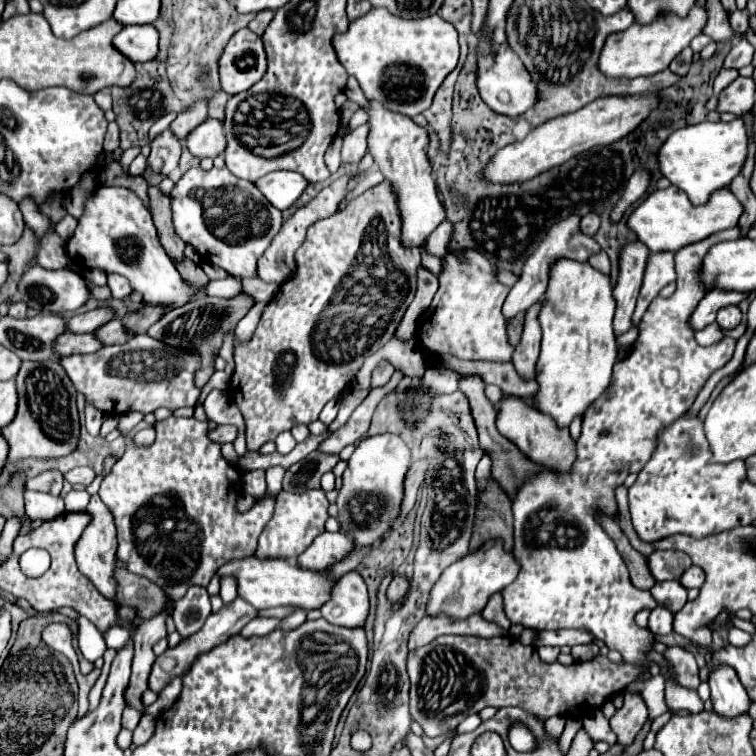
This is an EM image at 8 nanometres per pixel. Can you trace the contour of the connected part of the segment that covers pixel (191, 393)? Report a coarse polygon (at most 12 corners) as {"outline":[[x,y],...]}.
{"outline":[[149,335],[63,357],[105,415],[195,407],[199,359]]}

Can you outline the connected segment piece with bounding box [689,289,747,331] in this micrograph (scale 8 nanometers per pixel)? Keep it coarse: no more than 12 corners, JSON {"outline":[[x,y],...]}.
{"outline":[[709,291],[689,317],[689,327],[701,331],[715,321],[721,307],[739,305],[747,295]]}

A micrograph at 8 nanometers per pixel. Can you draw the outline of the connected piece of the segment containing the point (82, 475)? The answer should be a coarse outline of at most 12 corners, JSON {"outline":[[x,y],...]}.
{"outline":[[75,467],[65,475],[71,485],[89,485],[95,471]]}

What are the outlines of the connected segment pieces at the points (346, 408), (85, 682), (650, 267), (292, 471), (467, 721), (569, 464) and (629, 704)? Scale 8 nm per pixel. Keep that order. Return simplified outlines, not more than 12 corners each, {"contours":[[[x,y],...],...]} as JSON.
{"contours":[[[353,389],[343,397],[329,433],[347,423],[357,405],[367,397],[367,389]],[[99,671],[79,679],[79,715],[89,709],[89,691]],[[651,253],[633,313],[637,325],[659,291],[677,281],[675,253]],[[313,451],[285,471],[283,491],[319,489],[339,455]],[[479,714],[469,715],[457,727],[458,733],[474,731],[482,723]],[[519,397],[501,403],[497,429],[531,461],[571,473],[575,441]],[[637,691],[609,719],[619,745],[631,745],[647,721]]]}

